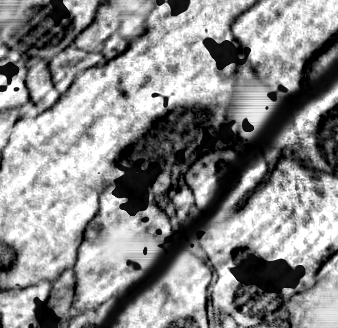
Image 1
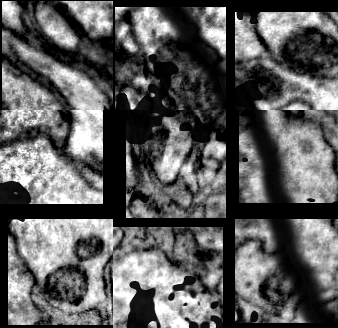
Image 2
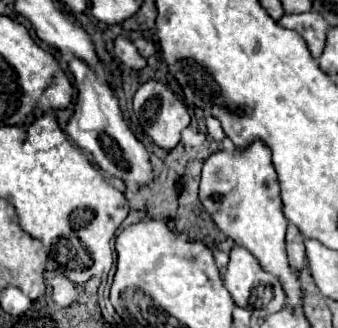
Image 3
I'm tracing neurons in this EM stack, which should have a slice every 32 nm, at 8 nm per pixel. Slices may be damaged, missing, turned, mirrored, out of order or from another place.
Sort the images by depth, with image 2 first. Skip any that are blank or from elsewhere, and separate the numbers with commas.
2, 1, 3

